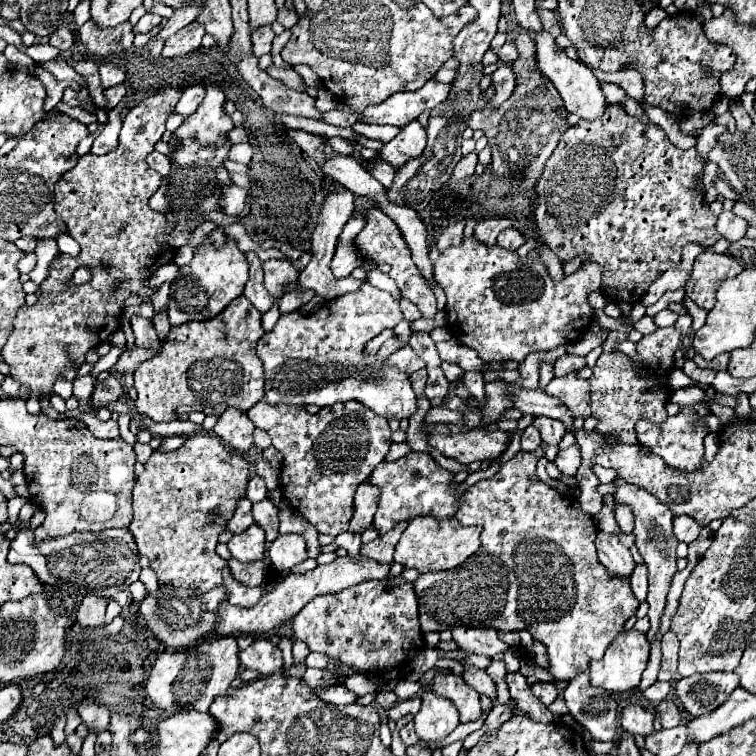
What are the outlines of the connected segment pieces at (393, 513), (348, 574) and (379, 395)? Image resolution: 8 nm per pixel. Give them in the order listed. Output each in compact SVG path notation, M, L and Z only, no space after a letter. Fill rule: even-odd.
M410 452L408 456L396 462L382 462L372 472L372 482L376 482L376 486L380 486L382 490L378 512L374 518L374 528L380 534L386 534L388 530L392 530L392 526L396 526L396 522L412 520L420 514L432 514L436 518L454 518L456 500L460 500L460 496L454 494L456 486L452 486L450 480L452 480L452 474L440 468L430 458L430 454Z
M356 556L356 558L336 558L332 564L316 566L312 572L306 574L290 574L284 580L280 580L270 592L262 596L262 600L256 604L256 608L238 608L232 606L230 602L220 604L220 616L216 624L216 632L220 636L236 636L236 634L266 634L272 628L280 626L288 618L294 618L312 598L320 594L332 594L340 592L348 586L354 586L364 580L382 580L388 576L392 564L380 564L372 558L366 556Z
M364 282L356 292L342 294L328 302L328 306L322 306L320 310L312 314L286 314L280 316L278 326L274 332L264 334L264 338L258 342L258 356L266 370L266 400L268 404L316 404L320 408L332 406L336 402L348 402L356 400L364 404L366 408L374 410L376 414L384 418L410 418L410 414L416 410L416 394L410 384L410 376L400 372L396 366L392 366L388 360L380 360L376 356L366 356L364 348L368 340L378 336L384 328L394 328L402 318L402 310L398 306L398 300L390 296L388 292L382 292L368 282Z

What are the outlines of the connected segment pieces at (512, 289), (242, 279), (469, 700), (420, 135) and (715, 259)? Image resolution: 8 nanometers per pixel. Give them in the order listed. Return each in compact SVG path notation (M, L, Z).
M476 238L462 240L460 246L446 248L438 260L434 262L434 278L446 292L446 314L452 336L476 350L482 362L506 362L516 360L524 362L524 358L532 352L548 352L558 346L564 346L590 330L592 324L592 306L588 304L588 294L600 290L602 270L596 262L584 262L580 270L566 276L560 282L554 282L542 260L530 256L518 256L516 252L504 250L498 244L486 246L476 242Z
M226 238L222 248L214 248L210 242L194 254L192 262L182 266L178 278L170 286L170 304L168 304L168 322L170 326L180 326L184 322L204 320L212 314L220 314L228 302L238 298L248 280L248 262L244 252L240 252L234 238Z
M440 670L434 678L432 688L436 694L454 702L454 706L460 712L460 722L472 722L472 720L480 718L480 714L482 714L480 696L476 690L472 690L472 686L468 686L462 680L462 676Z
M418 120L400 128L398 136L390 140L382 150L382 160L386 160L396 172L412 158L420 158L426 148L426 132Z
M704 250L694 262L694 270L686 286L686 296L690 296L700 308L708 312L716 302L716 286L720 286L724 278L736 276L740 270L742 264L736 258Z

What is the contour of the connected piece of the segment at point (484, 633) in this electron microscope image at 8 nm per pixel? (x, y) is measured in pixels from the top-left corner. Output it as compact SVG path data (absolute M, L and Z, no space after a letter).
M458 626L458 628L452 630L452 638L460 644L462 650L484 654L488 658L492 658L494 654L500 654L500 652L508 650L508 644L504 644L498 638L498 632L490 630L490 628L466 628L466 626Z

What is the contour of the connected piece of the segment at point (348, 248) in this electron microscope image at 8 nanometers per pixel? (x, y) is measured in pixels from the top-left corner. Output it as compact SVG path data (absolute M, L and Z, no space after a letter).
M356 198L356 210L352 212L352 218L344 226L344 230L342 230L342 234L338 238L336 254L334 254L334 258L330 262L330 270L334 272L336 278L350 276L350 272L362 264L362 258L360 258L358 250L354 248L354 238L364 228L362 210L366 210L366 208L374 208L374 204L364 202L364 198Z

